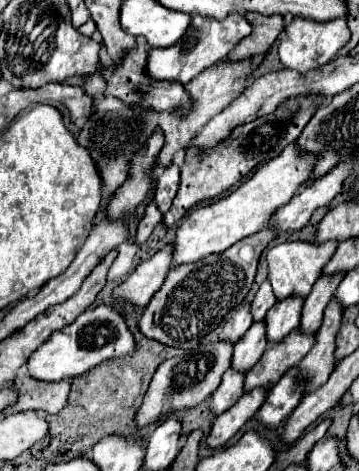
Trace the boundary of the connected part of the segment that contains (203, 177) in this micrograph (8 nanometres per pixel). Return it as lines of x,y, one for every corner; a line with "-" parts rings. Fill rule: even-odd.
323,95
289,97
269,117
259,117
257,121
249,125
241,125
241,129
235,129
225,141
221,141
221,145
217,145
217,149
213,149
213,153
199,157
199,153
193,153
193,149
187,149
185,163
181,167
181,185
171,209
163,217
165,225
173,225
195,203
213,199
225,193
231,185
241,181
243,175
249,175
255,167
267,163
267,159
277,157
289,143
295,141
295,137
309,123
309,119
317,111
317,107
323,103
323,99
325,99

